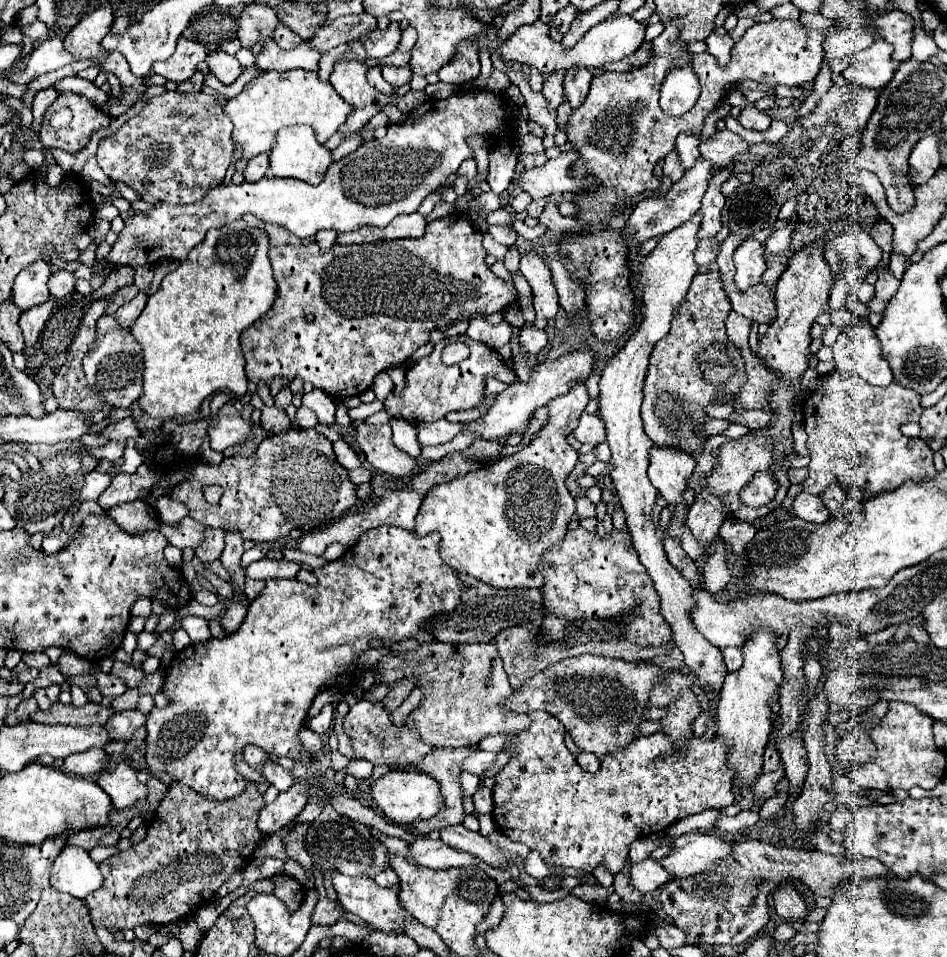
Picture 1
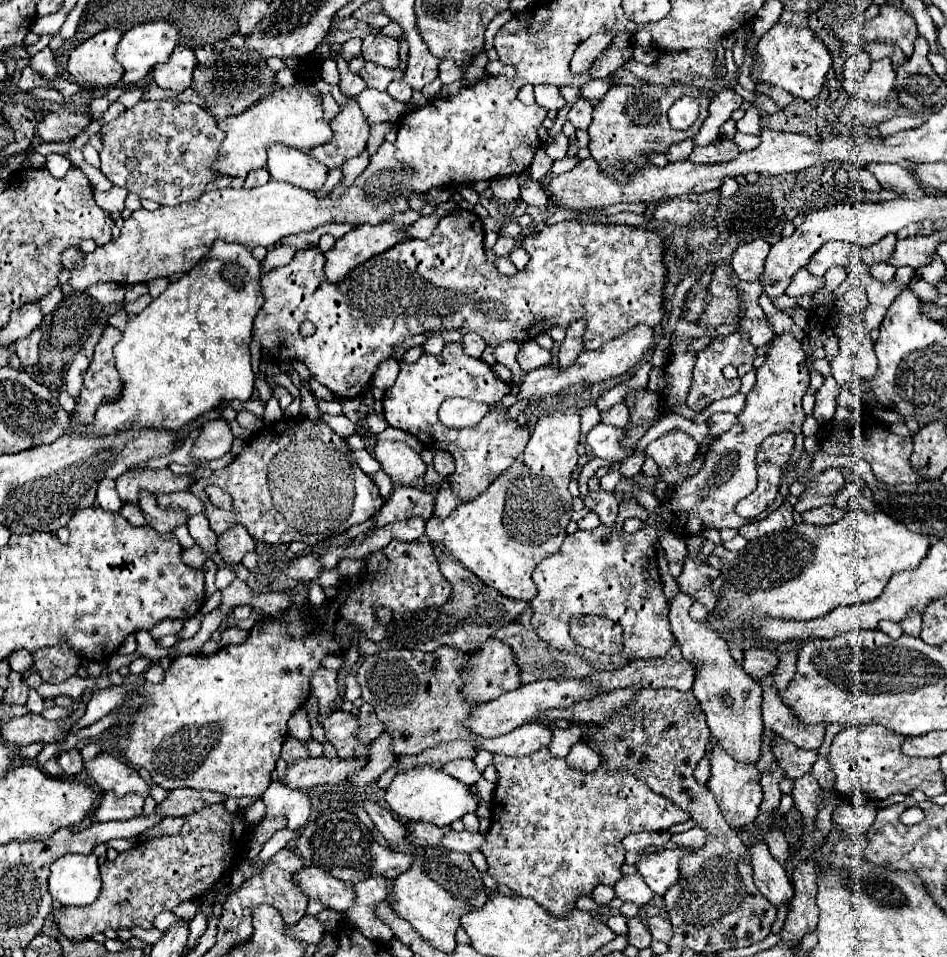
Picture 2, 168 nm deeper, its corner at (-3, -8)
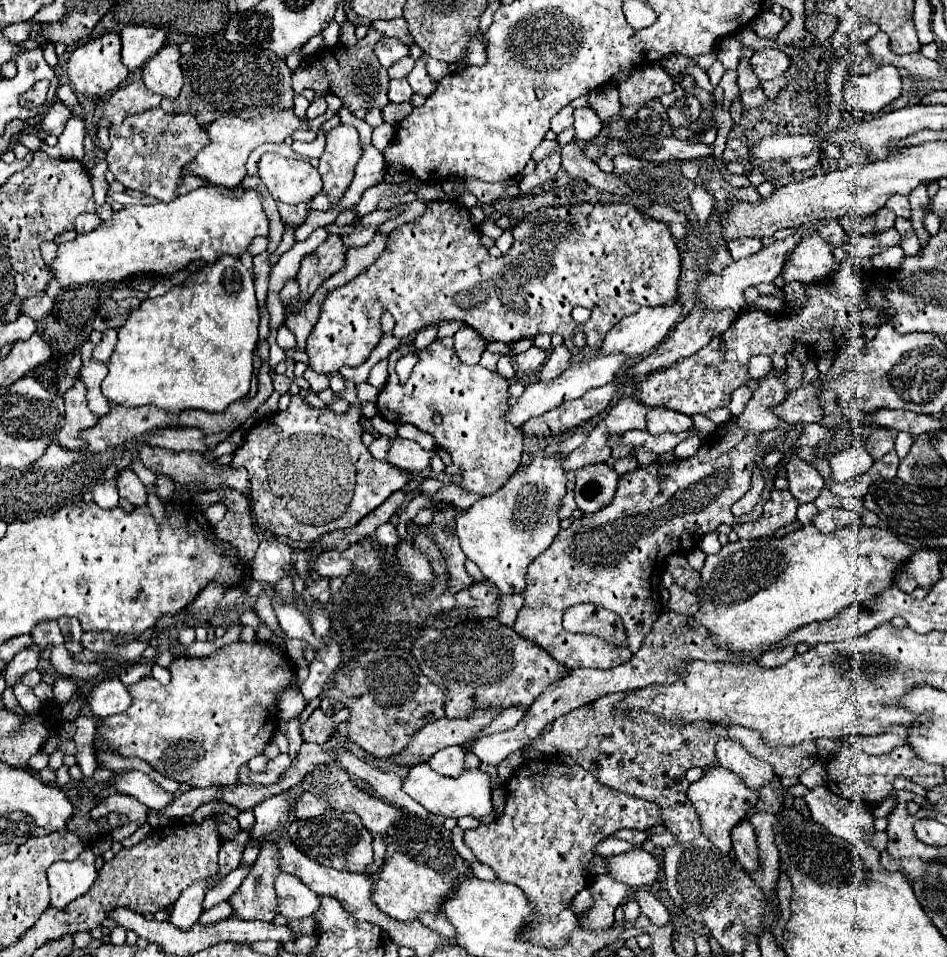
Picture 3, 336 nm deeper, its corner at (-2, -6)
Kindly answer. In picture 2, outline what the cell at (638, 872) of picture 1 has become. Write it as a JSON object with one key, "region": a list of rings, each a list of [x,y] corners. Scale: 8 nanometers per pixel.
{"region":[[[631,874],[631,876],[623,876],[615,886],[615,896],[623,902],[635,902],[639,906],[645,906],[651,898],[653,898],[653,892],[651,888],[637,876],[637,874]]]}

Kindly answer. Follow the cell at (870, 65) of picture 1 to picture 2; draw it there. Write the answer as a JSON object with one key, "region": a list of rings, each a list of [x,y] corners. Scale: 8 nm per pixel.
{"region":[[[883,58],[873,62],[869,72],[863,78],[845,80],[843,88],[851,98],[857,98],[869,104],[887,102],[895,90],[895,70],[891,60]]]}

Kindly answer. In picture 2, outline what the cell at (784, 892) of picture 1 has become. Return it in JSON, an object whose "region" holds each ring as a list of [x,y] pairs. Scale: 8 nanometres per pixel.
{"region":[[[755,842],[749,846],[753,880],[755,886],[767,896],[767,900],[775,906],[791,900],[793,886],[785,874],[785,868],[771,856],[765,842]]]}

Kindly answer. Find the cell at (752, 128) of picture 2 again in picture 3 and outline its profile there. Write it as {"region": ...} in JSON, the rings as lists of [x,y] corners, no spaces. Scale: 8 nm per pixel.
{"region":[[[758,88],[754,92],[742,92],[740,100],[742,100],[742,108],[750,110],[750,108],[756,108],[756,106],[762,106],[766,102],[766,96],[764,96],[762,88]]]}

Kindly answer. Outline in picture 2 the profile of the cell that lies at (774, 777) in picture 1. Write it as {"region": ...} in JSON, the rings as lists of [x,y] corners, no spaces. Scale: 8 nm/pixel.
{"region":[[[691,828],[683,834],[673,834],[671,842],[679,848],[699,848],[701,844],[705,844],[705,834],[699,828]]]}

